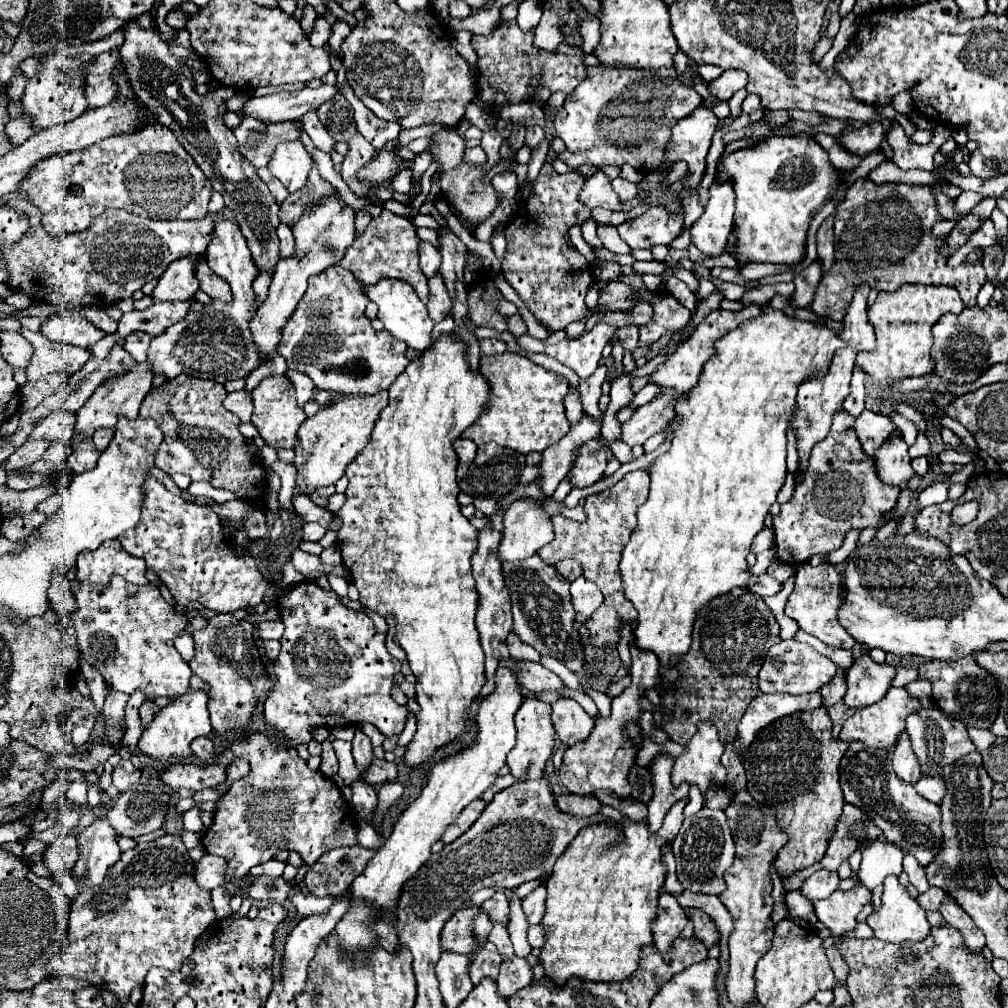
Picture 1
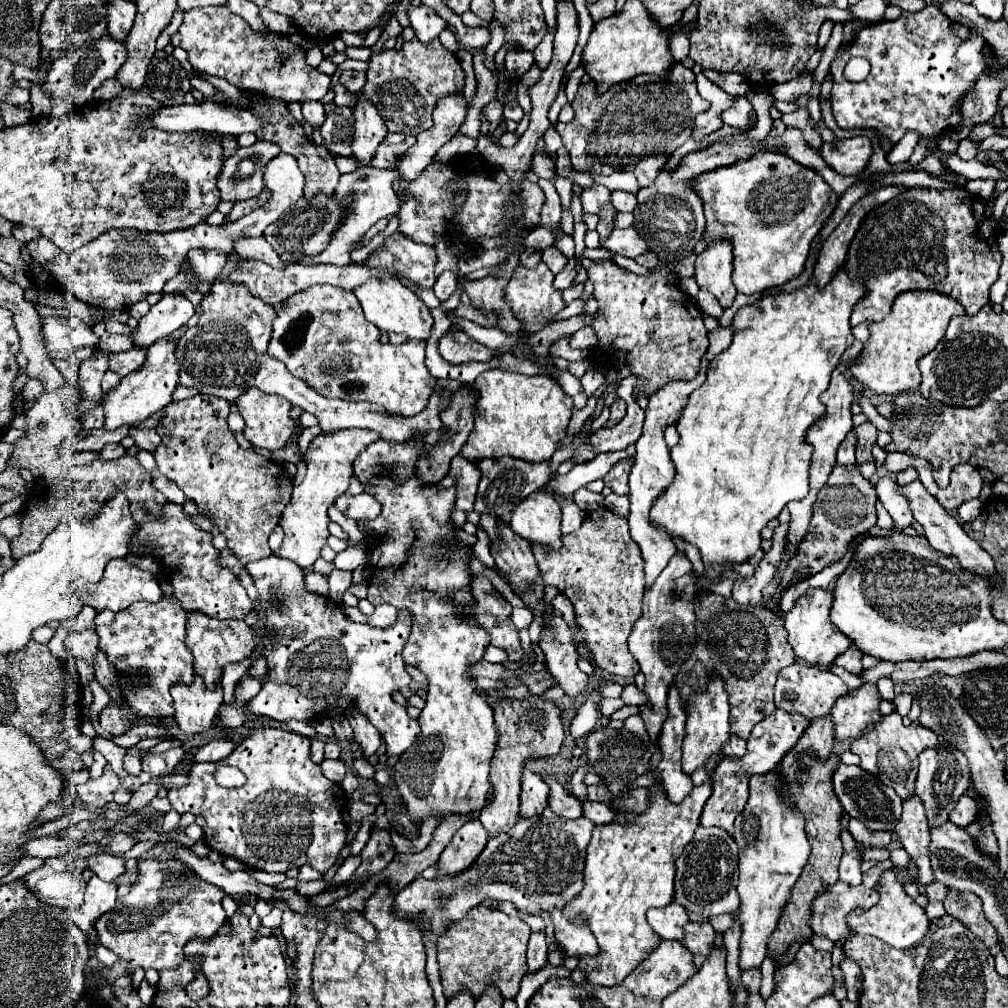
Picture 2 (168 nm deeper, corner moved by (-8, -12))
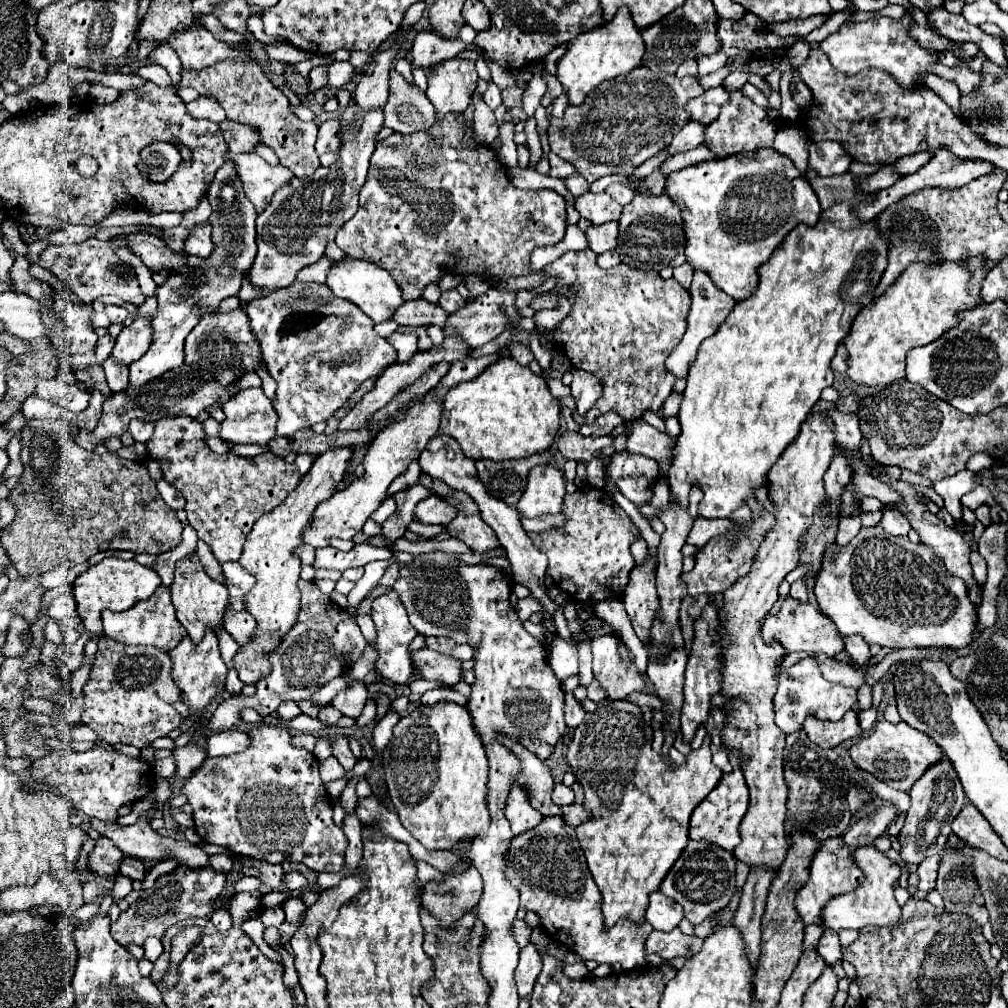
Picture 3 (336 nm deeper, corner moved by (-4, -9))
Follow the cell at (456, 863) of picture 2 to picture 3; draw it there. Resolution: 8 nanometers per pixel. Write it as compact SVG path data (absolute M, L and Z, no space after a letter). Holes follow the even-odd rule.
M468 867L456 877L446 877L442 883L426 883L422 895L422 909L432 913L440 927L456 927L456 919L464 911L472 911L482 895L482 877L474 867Z

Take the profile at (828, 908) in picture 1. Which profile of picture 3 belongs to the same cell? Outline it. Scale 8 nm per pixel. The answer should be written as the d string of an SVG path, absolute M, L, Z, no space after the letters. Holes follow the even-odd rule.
M832 837L832 839L820 841L818 851L812 855L810 877L804 883L804 887L800 887L800 891L796 893L796 909L798 909L800 917L802 917L802 921L806 925L822 925L820 913L822 913L822 907L828 903L828 899L834 897L834 895L854 891L862 883L862 879L864 879L864 873L850 859L848 845L844 843L842 837Z

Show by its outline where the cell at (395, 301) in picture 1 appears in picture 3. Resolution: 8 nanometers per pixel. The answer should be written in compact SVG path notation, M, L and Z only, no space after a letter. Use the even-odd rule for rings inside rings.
M344 257L344 259L336 261L328 271L326 285L332 289L332 293L336 297L348 299L354 305L358 305L374 323L390 319L394 315L394 311L404 303L402 291L396 285L396 281L390 277L390 273L386 269L378 267L376 263L370 263L370 261L364 261L364 259Z

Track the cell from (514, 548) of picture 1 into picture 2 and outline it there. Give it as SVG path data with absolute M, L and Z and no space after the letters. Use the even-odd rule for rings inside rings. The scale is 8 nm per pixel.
M536 490L522 500L514 510L510 528L532 546L546 546L550 550L558 550L562 546L560 506L548 492L544 494L542 490Z

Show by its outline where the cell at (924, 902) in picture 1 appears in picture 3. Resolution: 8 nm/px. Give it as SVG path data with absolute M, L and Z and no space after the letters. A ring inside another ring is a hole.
M930 855L930 857L926 857L926 859L918 865L918 875L920 875L918 889L920 889L920 891L930 891L930 889L936 887L938 865L940 865L940 855Z

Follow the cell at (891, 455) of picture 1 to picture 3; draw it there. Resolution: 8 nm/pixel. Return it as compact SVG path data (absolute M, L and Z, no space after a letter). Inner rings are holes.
M896 509L884 511L884 519L882 519L880 527L884 527L890 535L908 535L908 531L910 531L908 519L902 513L898 513Z

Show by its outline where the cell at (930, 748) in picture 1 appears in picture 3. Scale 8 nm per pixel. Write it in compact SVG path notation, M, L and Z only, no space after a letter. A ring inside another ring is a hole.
M942 759L940 763L932 765L910 789L910 799L912 805L908 809L904 827L898 835L898 841L902 845L900 857L904 863L912 863L918 865L920 861L924 861L928 855L934 853L942 853L946 843L948 843L948 835L950 831L950 823L954 821L954 817L960 813L960 809L964 807L964 791L960 787L960 779L952 767L952 763L948 759Z

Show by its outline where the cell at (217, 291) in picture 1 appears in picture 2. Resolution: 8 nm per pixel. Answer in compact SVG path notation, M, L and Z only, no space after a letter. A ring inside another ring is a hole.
M190 250L190 270L182 272L180 278L172 278L162 292L176 290L196 290L202 296L210 294L214 282L214 272L220 272L226 264L226 256L216 250Z

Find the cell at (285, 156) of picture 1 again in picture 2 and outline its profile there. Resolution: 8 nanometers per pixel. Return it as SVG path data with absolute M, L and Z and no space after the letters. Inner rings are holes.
M278 154L272 158L272 162L266 164L264 170L266 188L272 190L272 198L258 210L254 210L248 216L242 216L234 222L228 222L224 226L212 226L202 222L200 226L186 228L186 230L174 230L168 234L158 232L140 232L132 228L120 228L120 230L108 230L100 238L88 242L80 250L74 250L70 254L56 248L48 238L40 236L26 244L30 256L42 264L42 268L64 288L74 292L74 296L94 308L102 310L126 310L134 306L140 300L146 300L150 292L162 292L164 284L174 278L182 264L188 262L190 248L200 250L216 250L222 254L232 254L234 246L240 238L256 238L262 236L266 226L276 222L284 210L294 206L302 194L304 194L304 174L298 168L296 158L290 154Z

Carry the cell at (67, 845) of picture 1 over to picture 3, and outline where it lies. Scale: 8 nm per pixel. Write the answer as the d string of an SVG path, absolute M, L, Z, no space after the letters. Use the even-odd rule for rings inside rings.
M124 859L122 865L120 865L120 873L128 875L130 879L136 879L136 881L144 881L146 871L148 871L146 865L138 859Z

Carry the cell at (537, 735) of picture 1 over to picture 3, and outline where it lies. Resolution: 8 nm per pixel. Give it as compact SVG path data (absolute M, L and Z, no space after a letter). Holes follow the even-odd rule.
M512 787L504 815L506 815L514 835L522 835L524 831L530 831L532 827L538 827L540 821L544 819L540 815L540 811L536 811L528 803L528 793L522 787Z

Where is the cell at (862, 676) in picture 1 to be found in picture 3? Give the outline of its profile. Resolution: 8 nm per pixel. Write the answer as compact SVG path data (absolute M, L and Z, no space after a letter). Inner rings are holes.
M852 709L848 711L840 721L832 723L832 721L820 721L820 719L814 719L814 717L808 717L804 721L804 731L808 735L808 739L820 747L826 747L826 749L834 749L836 745L840 745L842 741L846 739L852 739L852 737L858 737L862 731L858 727L858 721L856 721L858 713Z

